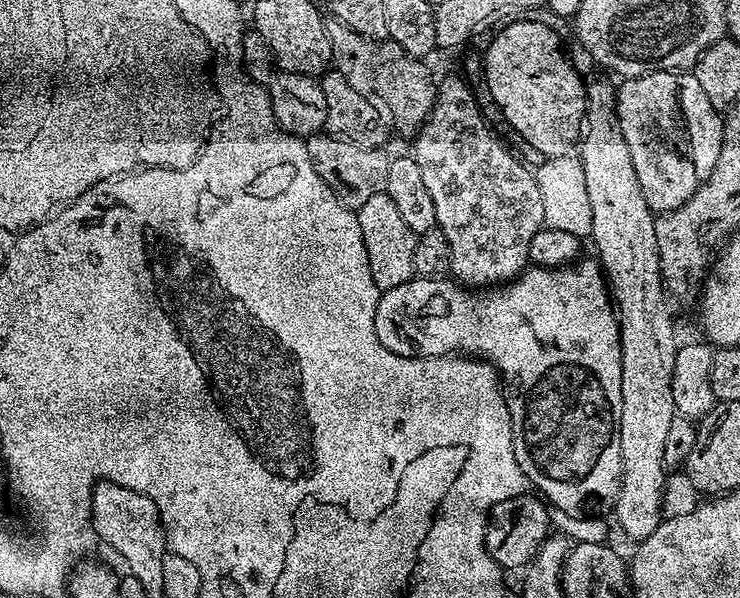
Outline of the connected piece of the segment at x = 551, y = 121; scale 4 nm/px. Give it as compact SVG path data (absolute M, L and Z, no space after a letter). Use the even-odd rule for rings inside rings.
M516 18L513 24L508 24L492 41L488 44L488 49L482 52L482 63L484 65L483 83L488 85L493 102L500 107L500 114L503 120L510 122L513 133L518 137L521 136L530 147L536 152L541 152L541 157L551 158L554 156L570 156L573 155L574 149L577 147L578 141L582 136L582 125L586 120L586 84L580 81L580 76L576 73L576 68L570 61L564 57L564 52L560 49L560 40L543 24L540 20L532 20L536 18Z

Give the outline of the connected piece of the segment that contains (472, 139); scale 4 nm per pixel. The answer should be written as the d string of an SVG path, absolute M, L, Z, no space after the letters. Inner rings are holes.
M444 76L434 88L434 99L432 109L424 123L420 125L416 136L416 149L414 155L418 162L418 170L422 170L422 178L426 182L426 190L430 190L430 198L434 198L434 214L436 215L436 227L446 234L446 242L450 242L450 254L452 255L451 275L455 277L461 285L472 290L484 290L489 286L500 286L505 282L511 282L524 271L529 263L528 251L530 250L530 238L539 228L545 227L544 211L542 210L542 190L538 186L533 169L523 168L510 153L504 149L505 141L492 131L487 120L480 113L480 107L476 105L476 99L467 80L456 76Z

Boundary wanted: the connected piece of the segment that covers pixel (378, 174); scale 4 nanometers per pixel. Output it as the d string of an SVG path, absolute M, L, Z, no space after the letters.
M331 134L307 137L306 143L314 170L349 210L358 210L362 202L367 202L370 198L374 198L374 194L384 191L389 153L376 152L380 150L365 150L361 145L347 138Z

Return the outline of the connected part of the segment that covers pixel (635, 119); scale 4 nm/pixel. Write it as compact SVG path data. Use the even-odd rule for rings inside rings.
M681 70L679 72L648 72L645 76L634 76L625 79L621 84L624 85L619 85L616 93L615 119L622 130L622 138L626 138L626 146L630 146L630 162L634 162L634 174L638 178L638 186L642 186L642 194L653 213L669 212L678 206L682 206L682 202L686 202L703 184L708 183L708 176L718 162L718 154L722 146L724 116L721 113L716 113L719 112L717 105L712 104L710 98L706 98L706 93L702 91L702 86L698 86L698 78L688 70Z

